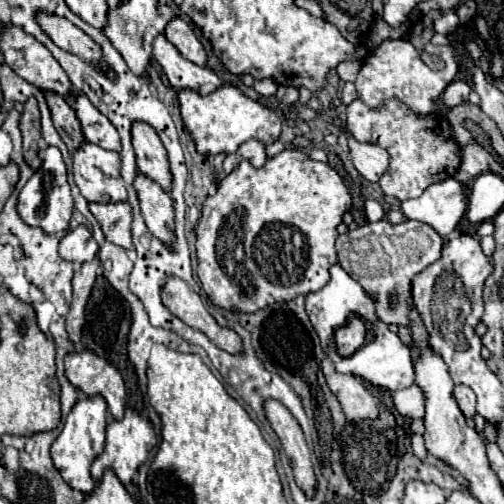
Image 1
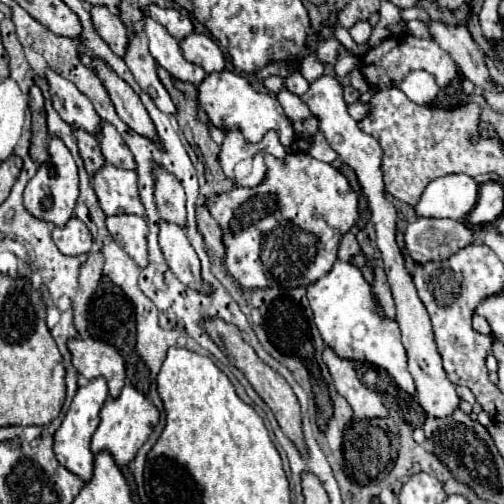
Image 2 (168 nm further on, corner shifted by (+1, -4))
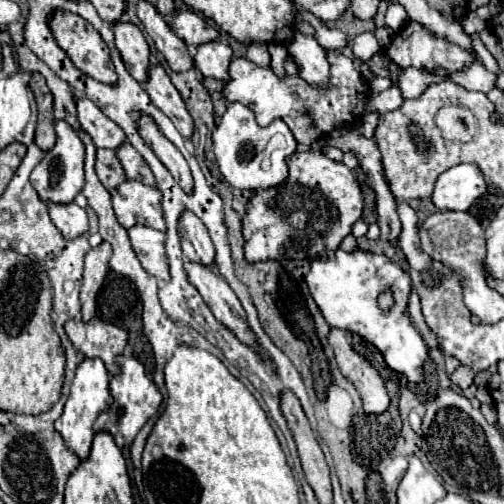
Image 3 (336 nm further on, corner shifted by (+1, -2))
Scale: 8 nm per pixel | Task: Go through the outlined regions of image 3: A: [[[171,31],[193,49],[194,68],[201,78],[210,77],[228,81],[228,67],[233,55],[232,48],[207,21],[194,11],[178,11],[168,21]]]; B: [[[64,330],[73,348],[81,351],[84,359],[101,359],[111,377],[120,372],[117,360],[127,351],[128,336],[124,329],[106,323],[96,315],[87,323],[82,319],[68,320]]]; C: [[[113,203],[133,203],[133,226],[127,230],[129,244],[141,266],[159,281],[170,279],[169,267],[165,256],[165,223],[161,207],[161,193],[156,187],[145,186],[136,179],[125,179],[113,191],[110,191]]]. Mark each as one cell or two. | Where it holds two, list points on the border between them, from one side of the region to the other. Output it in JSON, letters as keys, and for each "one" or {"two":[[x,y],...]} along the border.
{"A":{"two":[[221,39],[202,42],[193,49]]},"B":"one","C":{"two":[[133,226],[140,222],[163,232]]}}

